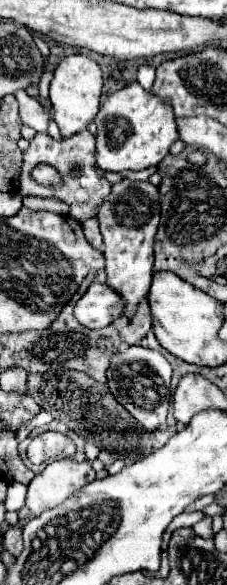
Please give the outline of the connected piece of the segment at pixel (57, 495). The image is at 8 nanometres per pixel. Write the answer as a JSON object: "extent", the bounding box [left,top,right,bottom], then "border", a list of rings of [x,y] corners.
{"extent":[25,460,95,516],"border":[[[75,460],[49,462],[47,468],[31,480],[25,504],[33,512],[33,516],[39,516],[45,510],[57,508],[71,494],[75,494],[77,490],[81,490],[93,480],[95,480],[95,470],[87,460],[85,462],[75,462]]]}

